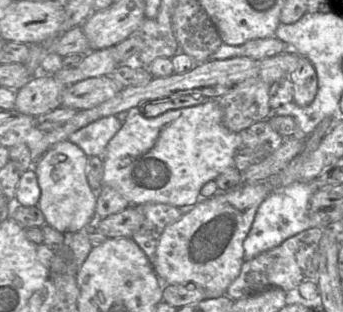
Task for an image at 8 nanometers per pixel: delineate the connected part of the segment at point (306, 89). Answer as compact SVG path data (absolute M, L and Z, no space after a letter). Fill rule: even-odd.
M300 57L298 66L290 73L289 79L293 84L293 102L301 107L308 106L318 89L316 71L311 62Z

